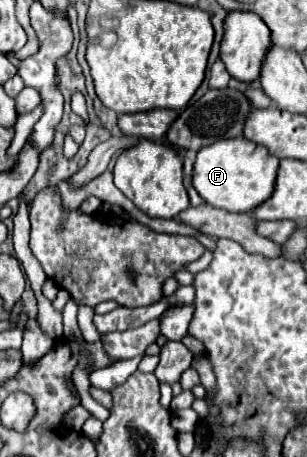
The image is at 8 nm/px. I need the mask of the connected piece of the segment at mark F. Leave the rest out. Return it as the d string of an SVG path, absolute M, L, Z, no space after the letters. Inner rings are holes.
M244 137L222 139L220 143L212 143L212 147L198 151L198 157L194 161L192 187L212 207L220 207L232 213L246 213L258 207L262 199L268 199L272 195L276 173L278 159L270 155L266 147Z

